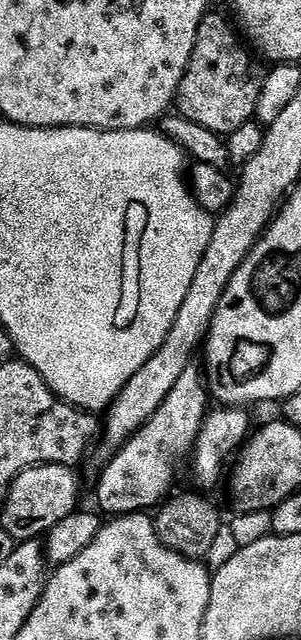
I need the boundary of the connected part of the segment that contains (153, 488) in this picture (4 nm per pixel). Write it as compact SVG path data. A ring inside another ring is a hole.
M189 365L182 369L182 377L178 377L174 389L166 393L166 401L162 401L158 413L154 413L148 424L105 462L109 463L96 483L95 506L105 516L119 517L144 513L149 510L147 507L155 508L163 504L173 490L171 487L176 479L176 470L183 463L185 466L196 446L196 438L209 410L210 396L203 370Z

